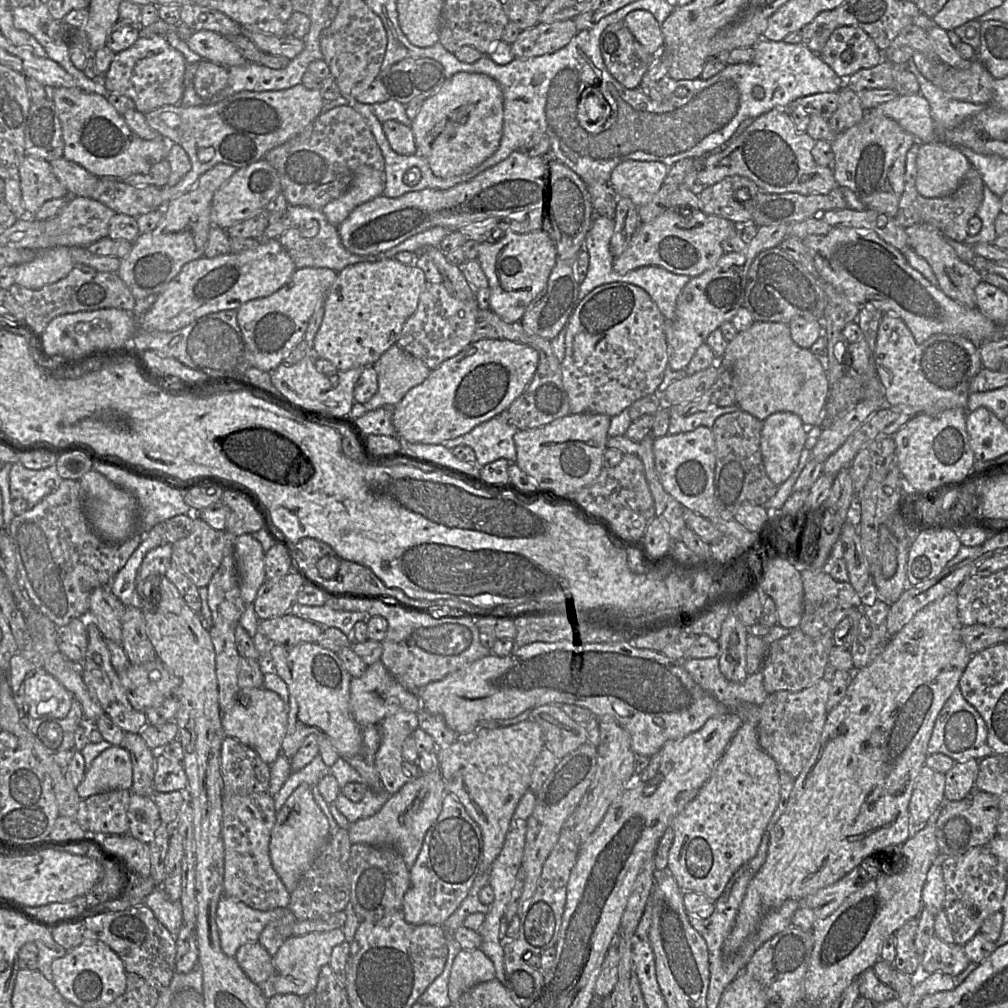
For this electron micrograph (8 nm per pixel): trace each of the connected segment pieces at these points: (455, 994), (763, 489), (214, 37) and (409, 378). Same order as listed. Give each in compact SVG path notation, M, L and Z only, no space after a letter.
M462 949L453 961L448 983L449 999L455 1003L467 989L494 979L494 964L481 949Z
M738 410L716 419L711 428L716 442L715 501L724 520L735 520L738 508L744 502L763 506L778 490L767 476L761 453L763 421Z
M213 31L193 32L187 43L189 48L203 60L226 68L242 66L248 62L226 37Z
M392 345L373 365L378 376L376 394L364 404L367 411L397 405L413 387L423 383L431 370L419 359Z

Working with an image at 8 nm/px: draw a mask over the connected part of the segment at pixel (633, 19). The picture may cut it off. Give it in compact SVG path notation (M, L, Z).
M634 10L623 21L649 54L656 56L663 49L664 37L661 24L658 23L651 12Z

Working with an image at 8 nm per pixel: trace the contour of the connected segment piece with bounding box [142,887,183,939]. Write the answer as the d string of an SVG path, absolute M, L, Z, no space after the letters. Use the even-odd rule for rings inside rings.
M158 887L143 901L155 915L157 920L175 939L183 925L181 905L179 901L171 901L163 888Z

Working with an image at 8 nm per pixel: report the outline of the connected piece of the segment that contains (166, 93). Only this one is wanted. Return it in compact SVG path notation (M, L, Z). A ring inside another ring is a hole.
M162 35L139 36L128 49L116 53L102 82L109 93L130 98L143 114L162 106L177 105L184 93L186 61Z

